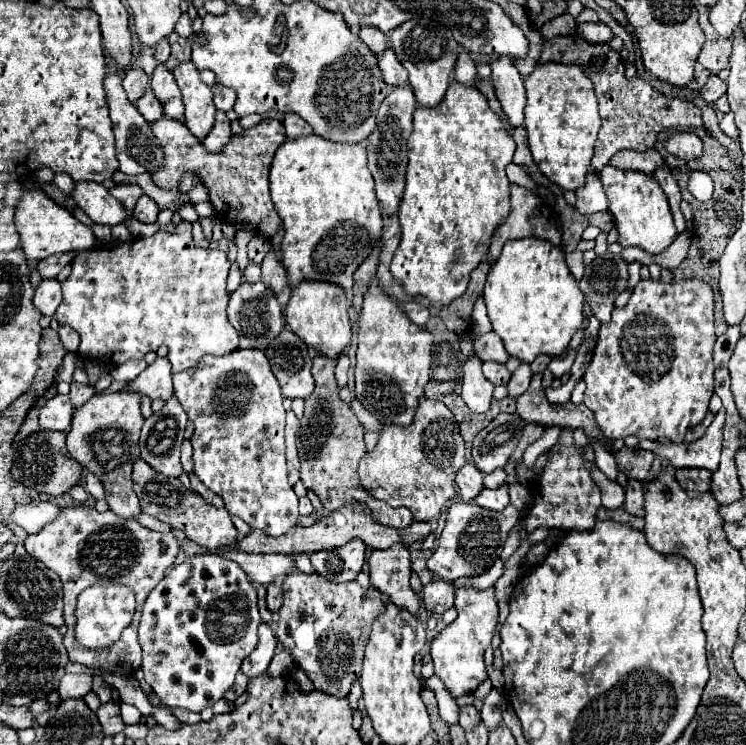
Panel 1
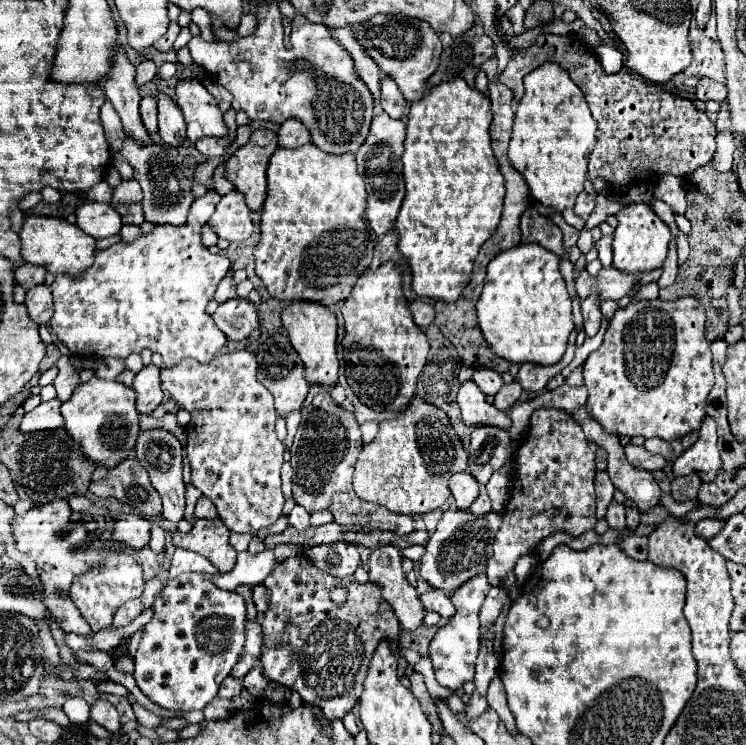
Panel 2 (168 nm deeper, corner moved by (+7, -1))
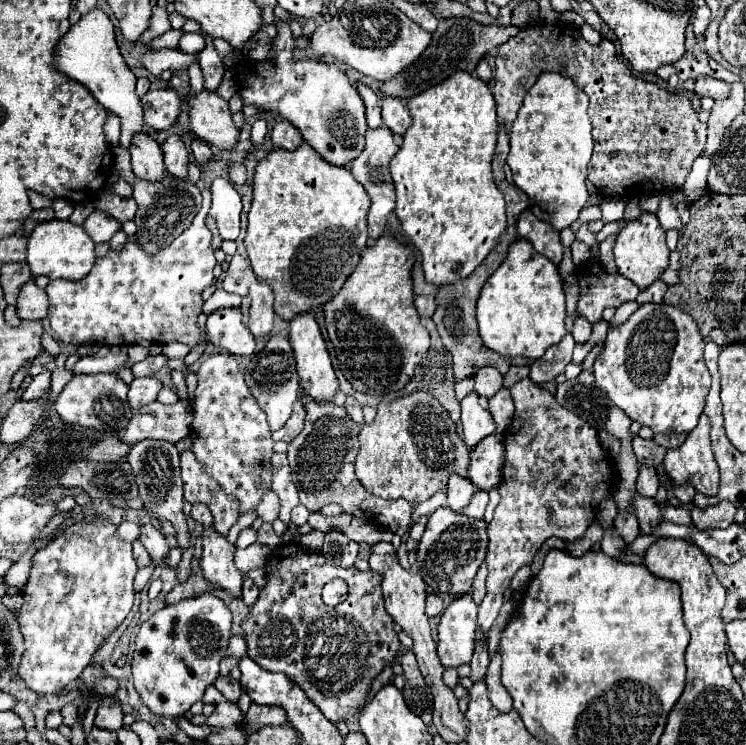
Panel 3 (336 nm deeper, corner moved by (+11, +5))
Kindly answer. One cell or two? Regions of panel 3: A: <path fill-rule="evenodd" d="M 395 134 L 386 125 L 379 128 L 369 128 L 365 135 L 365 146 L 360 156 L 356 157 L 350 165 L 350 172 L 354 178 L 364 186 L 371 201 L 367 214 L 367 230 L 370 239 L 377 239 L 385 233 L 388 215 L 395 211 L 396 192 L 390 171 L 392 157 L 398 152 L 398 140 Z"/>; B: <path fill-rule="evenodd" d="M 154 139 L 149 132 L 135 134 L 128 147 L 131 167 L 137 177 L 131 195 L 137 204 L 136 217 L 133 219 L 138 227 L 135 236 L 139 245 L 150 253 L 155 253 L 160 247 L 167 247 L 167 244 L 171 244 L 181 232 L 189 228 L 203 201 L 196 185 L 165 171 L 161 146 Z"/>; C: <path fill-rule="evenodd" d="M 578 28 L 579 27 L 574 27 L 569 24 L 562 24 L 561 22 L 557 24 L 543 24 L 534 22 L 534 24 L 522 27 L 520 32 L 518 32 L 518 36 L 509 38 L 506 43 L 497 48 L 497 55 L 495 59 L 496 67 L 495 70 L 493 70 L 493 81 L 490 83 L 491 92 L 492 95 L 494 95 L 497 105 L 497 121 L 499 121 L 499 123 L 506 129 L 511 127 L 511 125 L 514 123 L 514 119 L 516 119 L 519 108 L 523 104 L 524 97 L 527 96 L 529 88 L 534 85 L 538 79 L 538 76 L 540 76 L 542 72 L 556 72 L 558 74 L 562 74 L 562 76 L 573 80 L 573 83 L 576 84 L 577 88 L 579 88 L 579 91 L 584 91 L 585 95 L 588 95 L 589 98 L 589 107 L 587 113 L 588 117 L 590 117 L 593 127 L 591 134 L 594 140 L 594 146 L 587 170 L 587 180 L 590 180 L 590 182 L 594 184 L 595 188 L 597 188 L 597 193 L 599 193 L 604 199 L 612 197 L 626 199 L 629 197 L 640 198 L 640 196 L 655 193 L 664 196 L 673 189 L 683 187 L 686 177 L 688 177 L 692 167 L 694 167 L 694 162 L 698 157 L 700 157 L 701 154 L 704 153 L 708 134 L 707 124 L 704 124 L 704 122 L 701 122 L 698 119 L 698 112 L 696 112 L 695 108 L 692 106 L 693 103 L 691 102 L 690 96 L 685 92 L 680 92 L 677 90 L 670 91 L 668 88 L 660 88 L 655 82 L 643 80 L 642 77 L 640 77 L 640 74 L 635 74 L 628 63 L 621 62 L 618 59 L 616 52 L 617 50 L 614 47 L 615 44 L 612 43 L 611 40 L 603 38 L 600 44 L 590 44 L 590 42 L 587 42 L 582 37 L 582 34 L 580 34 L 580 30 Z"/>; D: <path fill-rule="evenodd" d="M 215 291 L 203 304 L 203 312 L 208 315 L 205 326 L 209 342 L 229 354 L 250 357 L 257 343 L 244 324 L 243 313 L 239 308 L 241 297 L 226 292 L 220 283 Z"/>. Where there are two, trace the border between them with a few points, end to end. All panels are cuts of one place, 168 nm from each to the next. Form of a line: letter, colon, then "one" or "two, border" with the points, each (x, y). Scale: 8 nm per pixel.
A: one
B: two, border (164, 170), (162, 177), (153, 182), (149, 179), (137, 178)
C: one
D: two, border (238, 307), (233, 305), (222, 306), (214, 309), (209, 315)

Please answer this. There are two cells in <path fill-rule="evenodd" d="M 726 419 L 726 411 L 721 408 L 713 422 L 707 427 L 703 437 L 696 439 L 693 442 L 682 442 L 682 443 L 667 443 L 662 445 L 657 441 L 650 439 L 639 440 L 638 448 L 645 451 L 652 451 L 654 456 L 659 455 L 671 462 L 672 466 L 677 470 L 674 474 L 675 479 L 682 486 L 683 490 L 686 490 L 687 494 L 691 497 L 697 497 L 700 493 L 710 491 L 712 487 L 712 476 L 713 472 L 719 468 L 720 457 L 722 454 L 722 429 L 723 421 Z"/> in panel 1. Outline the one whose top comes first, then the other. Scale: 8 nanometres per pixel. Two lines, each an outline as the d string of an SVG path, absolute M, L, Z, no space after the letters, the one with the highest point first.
M721 408L713 422L707 427L703 437L693 442L667 443L662 445L650 439L639 440L638 448L652 451L671 462L676 469L702 468L714 472L719 468L722 454L722 429L726 411Z
M680 468L674 477L691 497L710 491L712 487L713 472L702 468Z

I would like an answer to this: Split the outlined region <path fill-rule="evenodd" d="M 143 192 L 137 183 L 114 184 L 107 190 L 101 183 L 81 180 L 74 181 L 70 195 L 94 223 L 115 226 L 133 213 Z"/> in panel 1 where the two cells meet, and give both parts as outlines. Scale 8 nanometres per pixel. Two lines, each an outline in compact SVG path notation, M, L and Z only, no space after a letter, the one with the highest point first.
M74 181L71 198L97 224L115 226L124 222L129 214L123 204L114 200L103 184L95 181Z
M127 183L122 185L114 184L113 188L109 188L109 193L114 197L114 200L120 201L123 204L125 212L131 215L135 210L135 205L139 197L143 195L142 188L137 183Z

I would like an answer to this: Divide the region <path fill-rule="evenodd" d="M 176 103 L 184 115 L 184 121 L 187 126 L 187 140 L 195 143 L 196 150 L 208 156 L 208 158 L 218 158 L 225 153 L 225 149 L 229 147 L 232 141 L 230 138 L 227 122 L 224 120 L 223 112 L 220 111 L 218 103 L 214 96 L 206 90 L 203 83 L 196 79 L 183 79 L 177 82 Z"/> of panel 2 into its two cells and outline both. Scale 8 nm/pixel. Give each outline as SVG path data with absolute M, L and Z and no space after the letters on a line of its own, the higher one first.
M183 79L177 83L176 103L184 115L187 140L195 143L205 137L230 137L223 112L203 83L196 79Z
M205 137L195 142L195 147L200 154L208 156L208 158L218 158L225 153L225 149L229 147L232 138L213 138Z

